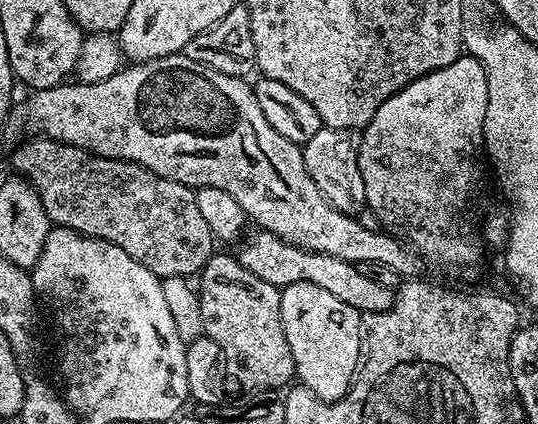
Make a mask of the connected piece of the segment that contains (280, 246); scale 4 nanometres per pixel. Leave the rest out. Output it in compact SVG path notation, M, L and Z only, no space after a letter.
M259 228L254 232L256 234L237 250L240 264L249 268L253 276L261 276L261 280L280 288L302 282L317 284L317 288L325 288L325 292L337 296L337 300L349 304L349 308L359 311L360 315L385 312L390 308L393 301L392 287L376 284L373 280L369 280L369 276L361 276L356 263L337 260L321 252L309 252L305 248L297 248L268 230Z

